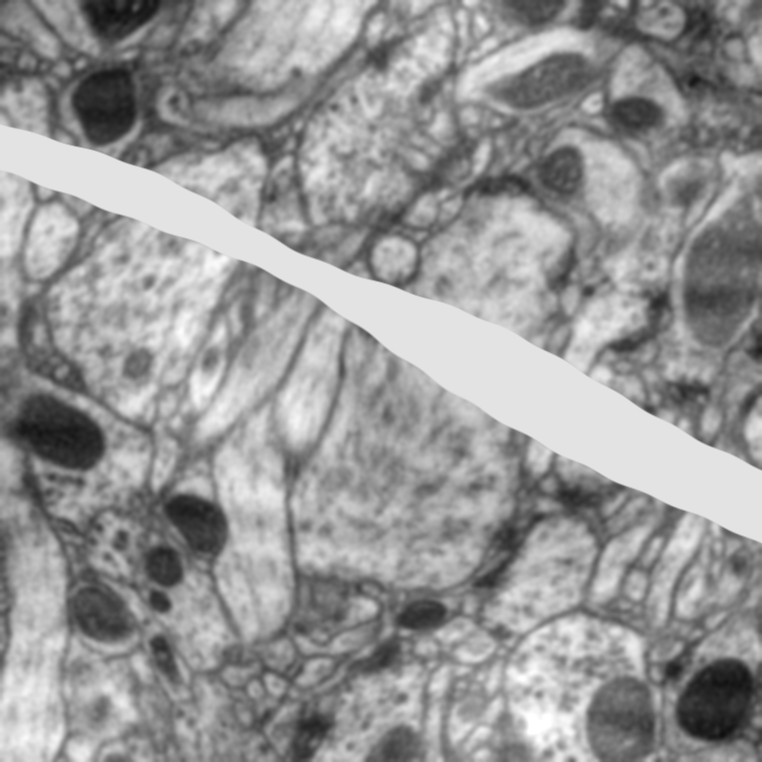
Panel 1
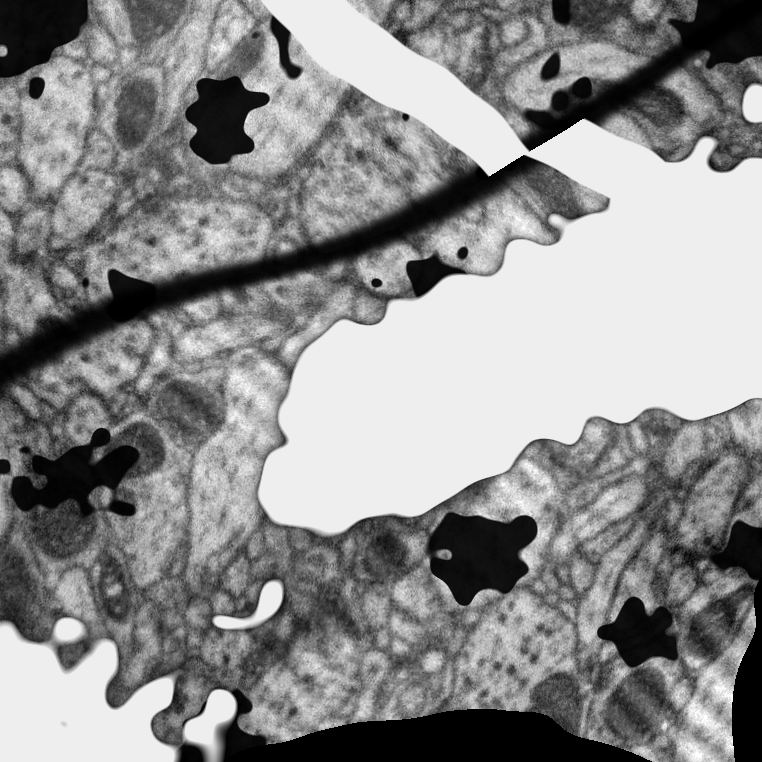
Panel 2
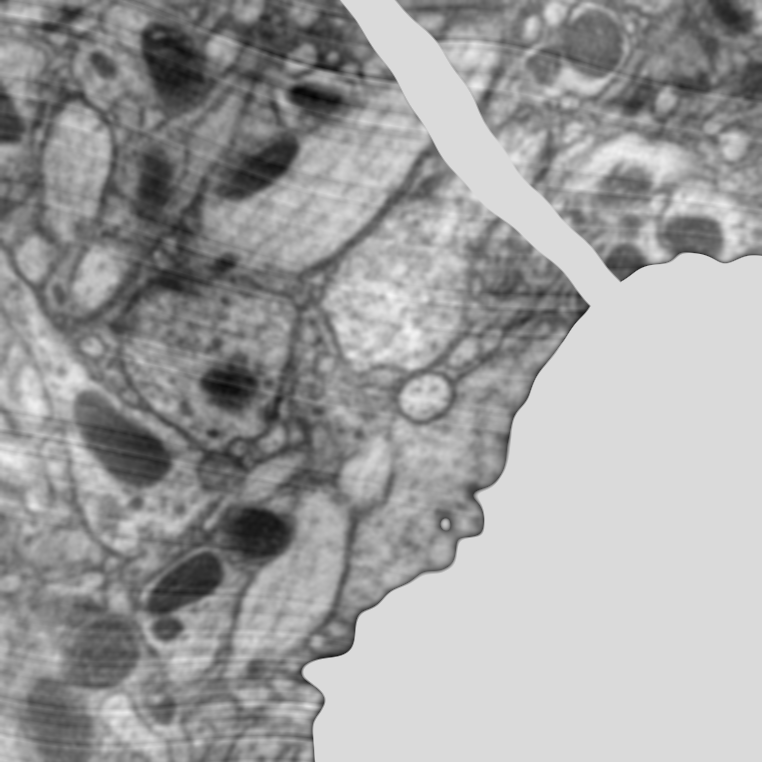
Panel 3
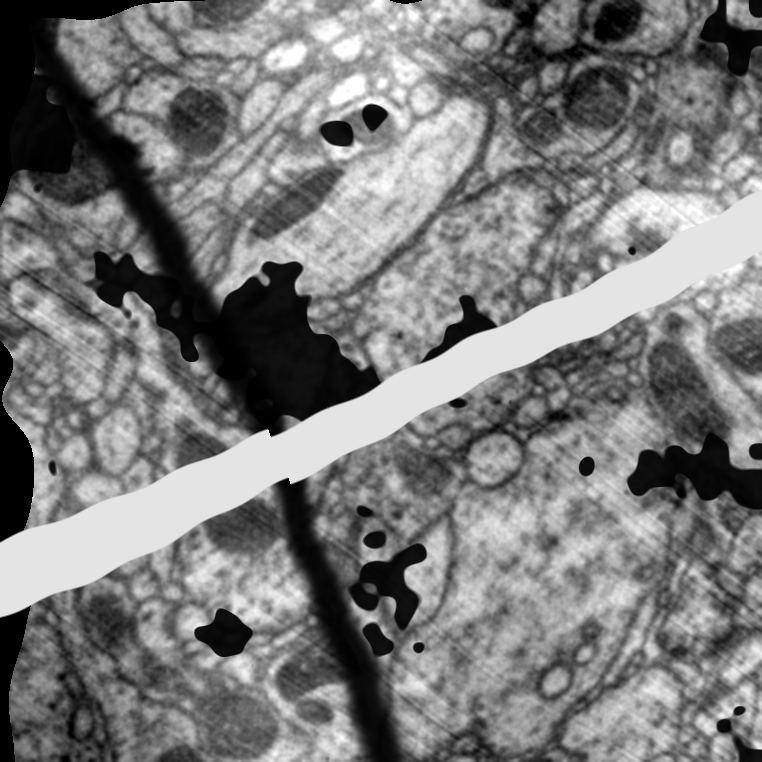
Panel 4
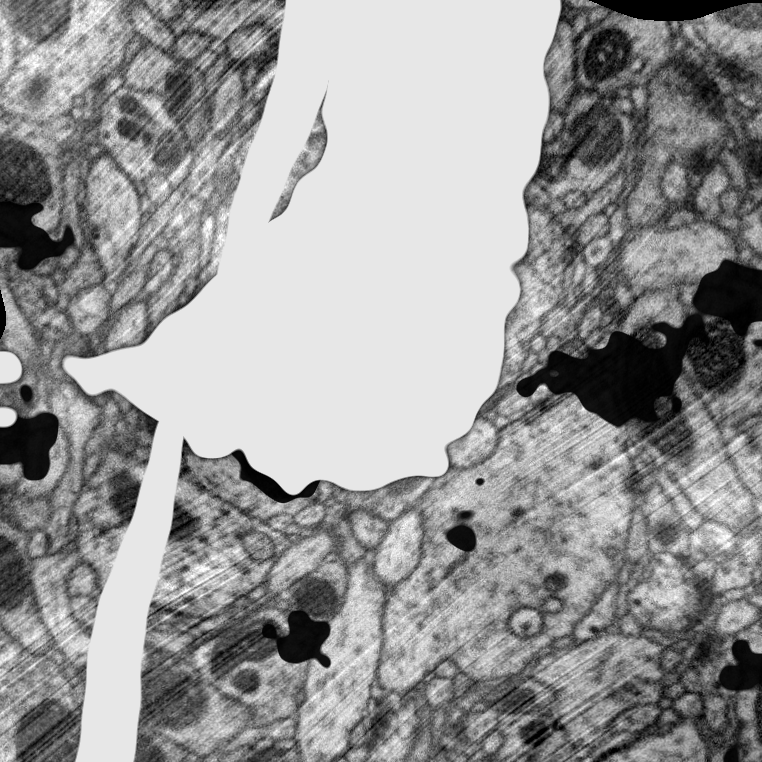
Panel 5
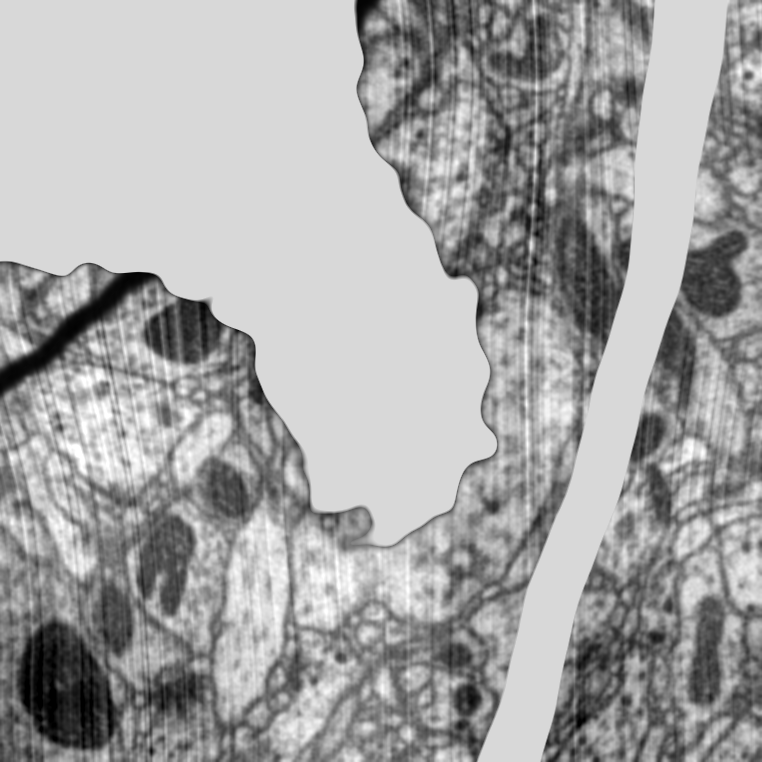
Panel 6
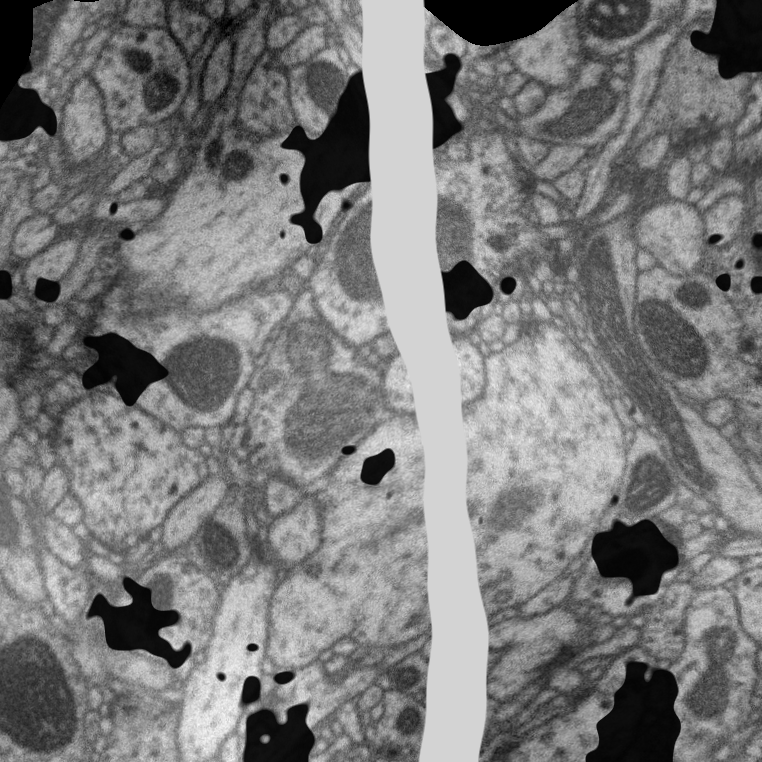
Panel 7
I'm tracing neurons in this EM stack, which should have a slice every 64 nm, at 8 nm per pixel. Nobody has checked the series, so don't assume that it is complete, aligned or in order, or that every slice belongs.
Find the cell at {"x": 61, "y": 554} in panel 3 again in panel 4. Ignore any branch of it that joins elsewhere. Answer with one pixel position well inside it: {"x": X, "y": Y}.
{"x": 190, "y": 623}

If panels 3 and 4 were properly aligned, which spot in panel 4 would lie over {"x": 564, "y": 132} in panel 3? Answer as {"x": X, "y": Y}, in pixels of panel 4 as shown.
{"x": 569, "y": 188}

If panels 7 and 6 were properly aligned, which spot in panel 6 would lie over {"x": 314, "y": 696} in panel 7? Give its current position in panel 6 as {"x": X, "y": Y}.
{"x": 346, "y": 666}

